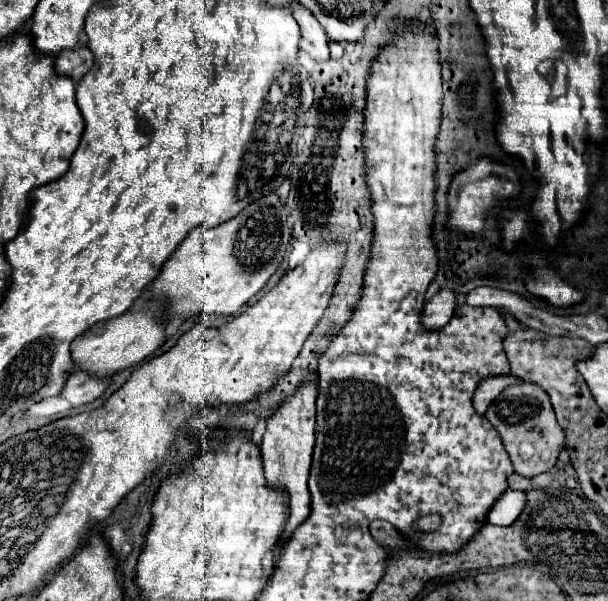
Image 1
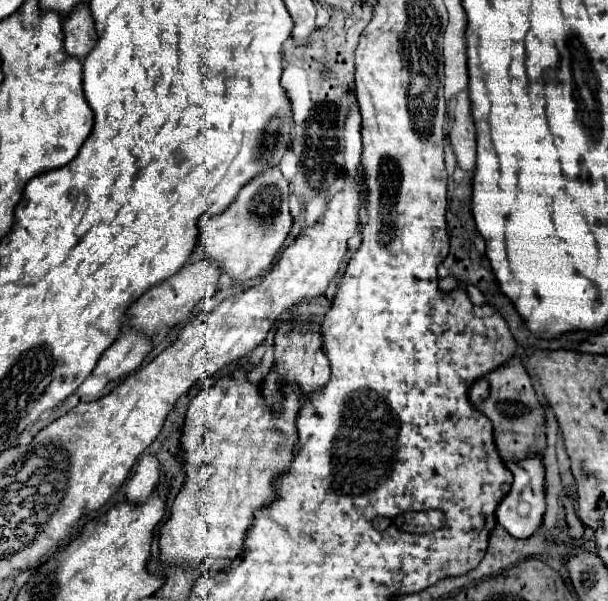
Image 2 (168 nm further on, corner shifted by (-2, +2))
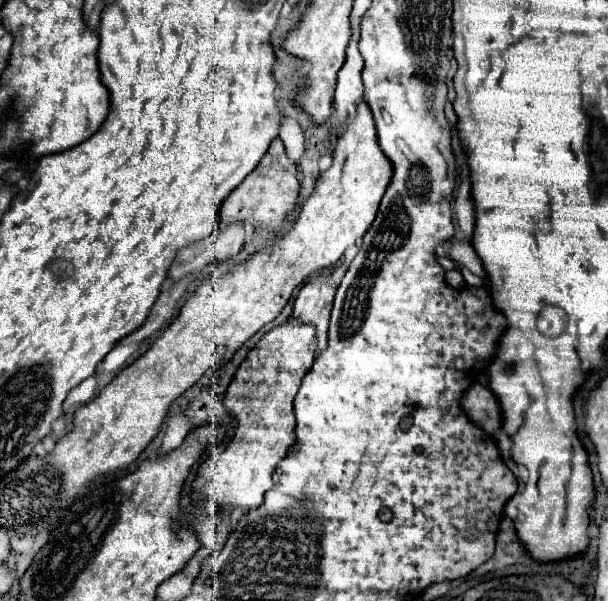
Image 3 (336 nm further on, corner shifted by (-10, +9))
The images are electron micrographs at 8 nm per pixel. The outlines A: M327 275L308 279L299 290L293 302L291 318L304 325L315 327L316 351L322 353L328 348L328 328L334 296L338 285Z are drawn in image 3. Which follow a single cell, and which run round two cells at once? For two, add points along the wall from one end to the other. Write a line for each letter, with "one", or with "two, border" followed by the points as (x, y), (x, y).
A: one

